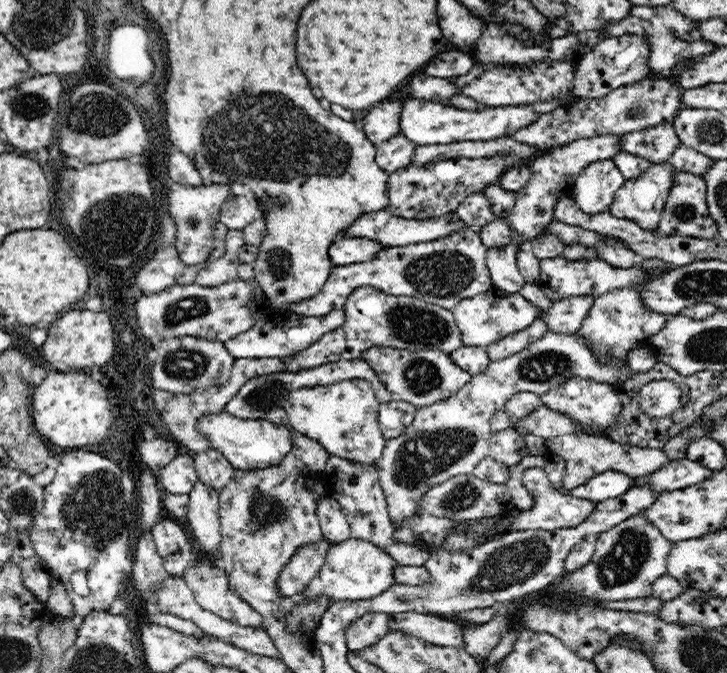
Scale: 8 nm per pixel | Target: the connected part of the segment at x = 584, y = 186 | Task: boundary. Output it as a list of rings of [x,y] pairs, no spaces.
[[[612,159],[594,162],[586,166],[576,178],[576,184],[572,192],[576,205],[586,214],[595,215],[609,209],[613,204],[615,193],[625,184],[626,179],[618,171]]]

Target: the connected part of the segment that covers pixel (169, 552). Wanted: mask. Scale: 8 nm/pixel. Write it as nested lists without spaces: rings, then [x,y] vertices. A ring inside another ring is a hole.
[[[169,516],[152,528],[158,554],[167,574],[183,578],[186,568],[198,558],[196,546],[186,538],[186,532]]]

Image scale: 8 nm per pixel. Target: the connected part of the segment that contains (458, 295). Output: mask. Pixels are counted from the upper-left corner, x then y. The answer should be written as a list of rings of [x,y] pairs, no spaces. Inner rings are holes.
[[[469,225],[437,240],[402,247],[384,247],[372,260],[332,268],[322,290],[306,300],[290,304],[288,312],[300,316],[326,316],[329,312],[342,309],[354,290],[366,286],[392,296],[416,297],[452,311],[461,300],[493,288],[485,261],[488,251],[477,229]]]

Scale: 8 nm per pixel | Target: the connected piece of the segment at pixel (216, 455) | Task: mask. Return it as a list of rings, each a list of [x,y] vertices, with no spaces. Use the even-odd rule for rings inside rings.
[[[210,448],[210,450],[198,452],[192,457],[198,480],[202,481],[202,484],[208,484],[210,488],[220,491],[232,480],[236,468],[221,452]]]

